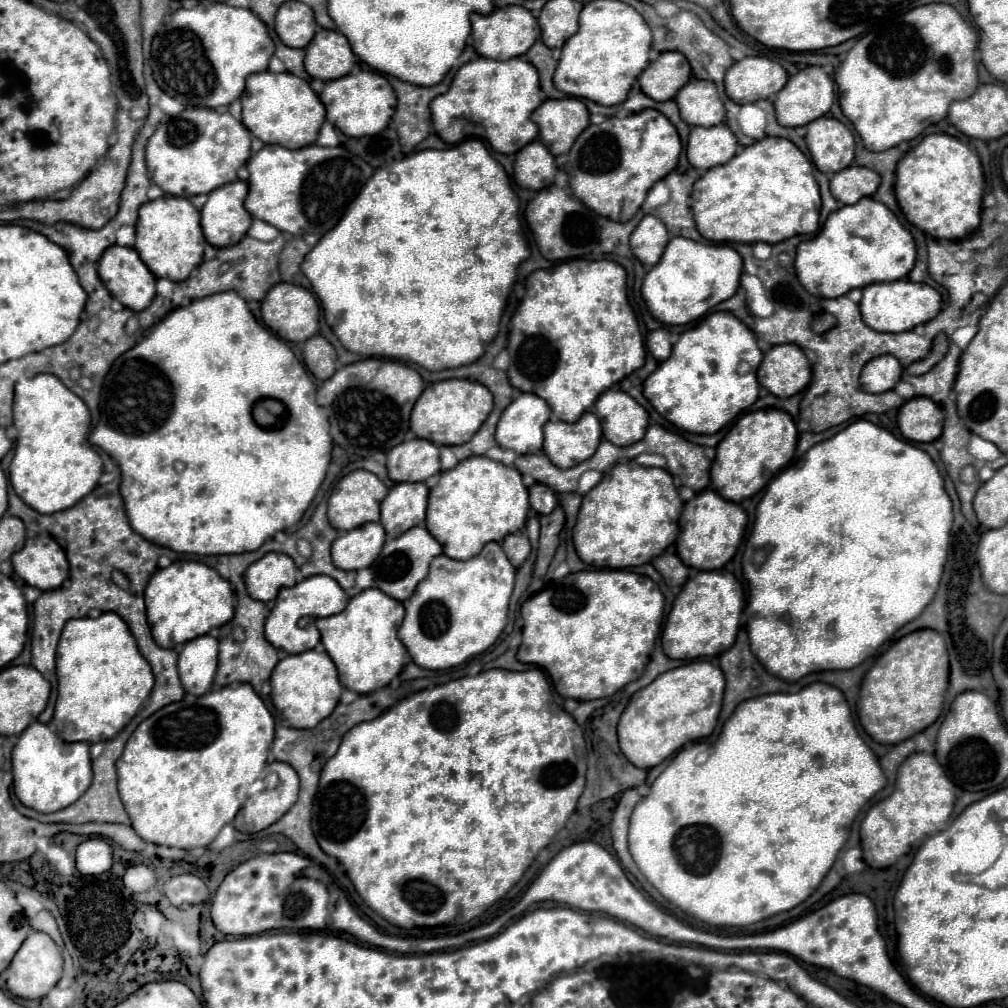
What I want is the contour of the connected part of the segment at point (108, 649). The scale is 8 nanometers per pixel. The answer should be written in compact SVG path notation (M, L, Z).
M116 613L66 623L56 651L56 675L58 701L52 721L58 735L68 743L98 743L116 737L138 713L154 685L152 667L144 661L128 625Z

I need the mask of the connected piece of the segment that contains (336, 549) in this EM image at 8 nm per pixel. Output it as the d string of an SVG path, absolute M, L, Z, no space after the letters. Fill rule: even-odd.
M366 523L358 529L340 533L332 543L332 561L344 571L366 569L378 557L384 539L386 535L380 523Z

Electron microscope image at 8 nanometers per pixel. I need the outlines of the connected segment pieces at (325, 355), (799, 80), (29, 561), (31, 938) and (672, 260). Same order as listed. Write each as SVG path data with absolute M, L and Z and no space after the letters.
M316 335L306 341L304 363L316 379L328 379L336 371L336 351L324 337Z
M806 67L792 75L784 89L776 95L774 109L776 109L776 119L782 127L802 127L812 123L814 119L824 117L834 101L834 81L824 73L822 67Z
M48 533L26 539L26 545L12 555L14 573L28 585L50 591L68 579L68 559L64 549Z
M32 931L18 953L14 955L10 967L6 969L6 987L12 995L24 999L40 999L44 997L62 977L62 953L50 935Z
M672 237L658 265L642 283L642 297L650 313L664 325L684 325L702 319L714 305L730 299L740 283L742 257L730 245L704 245L686 237Z

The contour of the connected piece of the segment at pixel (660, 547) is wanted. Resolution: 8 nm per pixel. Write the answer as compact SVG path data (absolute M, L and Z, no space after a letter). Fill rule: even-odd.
M636 461L616 463L610 471L604 473L602 481L584 495L582 507L578 511L578 521L572 529L572 539L578 557L592 567L602 569L626 569L648 563L650 559L664 553L676 541L678 535L678 517L682 511L682 501L674 487L674 479L666 469L636 465Z

